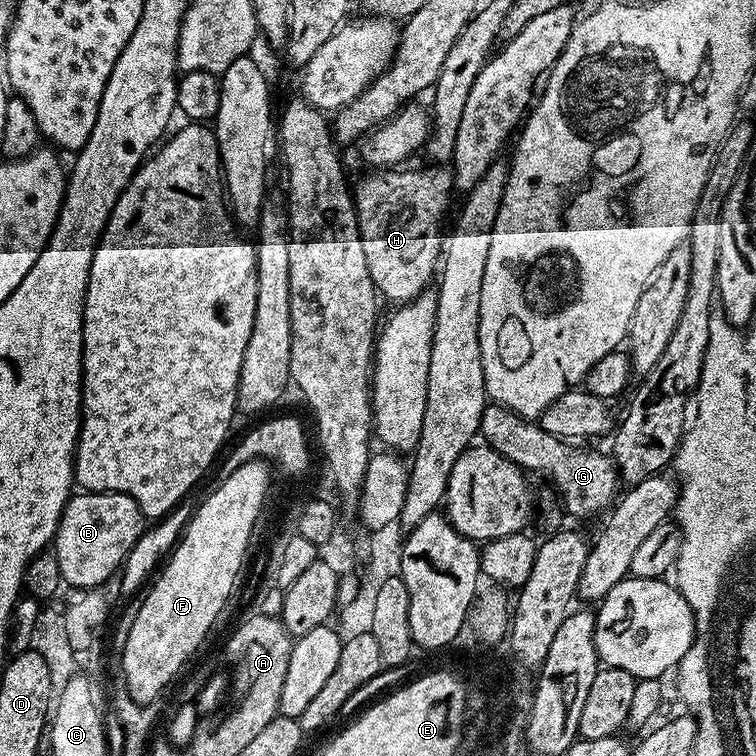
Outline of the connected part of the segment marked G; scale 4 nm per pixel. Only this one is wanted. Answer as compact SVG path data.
M495 402L487 403L480 419L479 435L490 448L514 461L525 471L544 472L553 482L562 502L565 513L574 516L590 516L603 513L617 497L620 487L619 472L615 461L604 451L588 450L569 441L548 434L539 423L526 420L516 412Z

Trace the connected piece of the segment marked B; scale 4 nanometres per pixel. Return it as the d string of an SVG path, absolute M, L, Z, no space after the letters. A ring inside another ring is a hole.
M81 491L73 495L60 515L54 541L54 555L63 583L81 590L105 584L121 571L128 552L145 531L146 517L134 498L121 492Z

